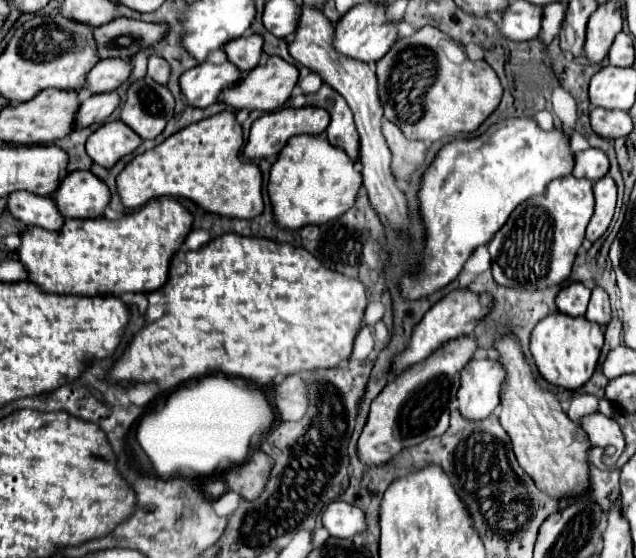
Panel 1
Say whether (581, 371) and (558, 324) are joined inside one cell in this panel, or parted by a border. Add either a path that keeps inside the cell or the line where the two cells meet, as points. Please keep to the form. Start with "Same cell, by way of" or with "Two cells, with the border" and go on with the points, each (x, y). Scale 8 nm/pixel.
Same cell, by way of (565, 361)

